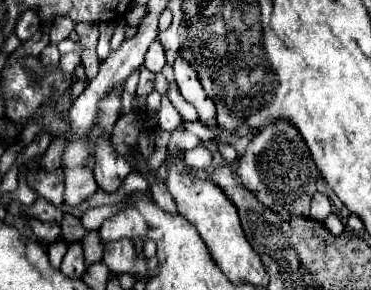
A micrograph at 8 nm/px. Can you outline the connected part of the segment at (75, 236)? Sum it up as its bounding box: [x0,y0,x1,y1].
[61,215,84,242]

